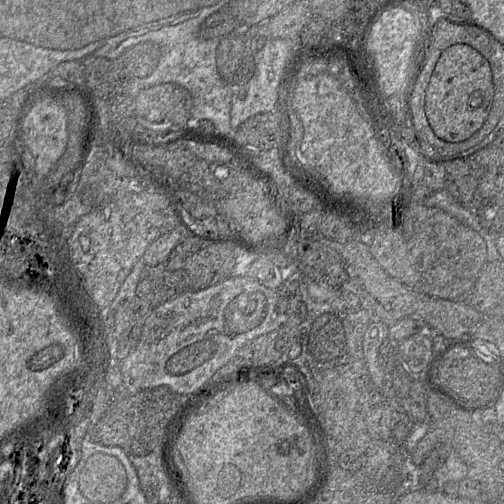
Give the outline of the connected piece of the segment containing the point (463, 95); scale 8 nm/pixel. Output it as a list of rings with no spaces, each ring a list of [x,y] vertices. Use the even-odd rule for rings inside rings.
[[[456,44],[440,55],[426,89],[425,114],[434,134],[447,143],[462,142],[484,124],[492,107],[494,85],[489,62],[468,44]]]

